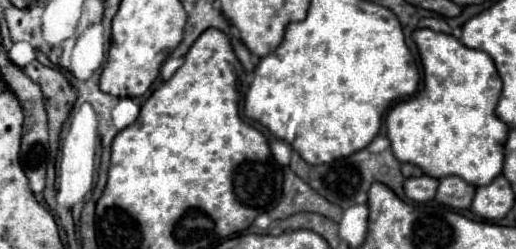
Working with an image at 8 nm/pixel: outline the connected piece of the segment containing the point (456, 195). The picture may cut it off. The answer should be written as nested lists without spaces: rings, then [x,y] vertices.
[[[446,176],[440,178],[438,184],[438,192],[436,192],[436,200],[448,208],[456,208],[456,210],[464,210],[470,206],[472,198],[474,198],[474,186],[466,184],[462,178],[458,176]]]

